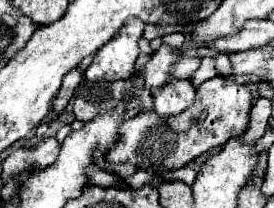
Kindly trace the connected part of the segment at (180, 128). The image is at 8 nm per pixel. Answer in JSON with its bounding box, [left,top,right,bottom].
[107,75,251,175]

